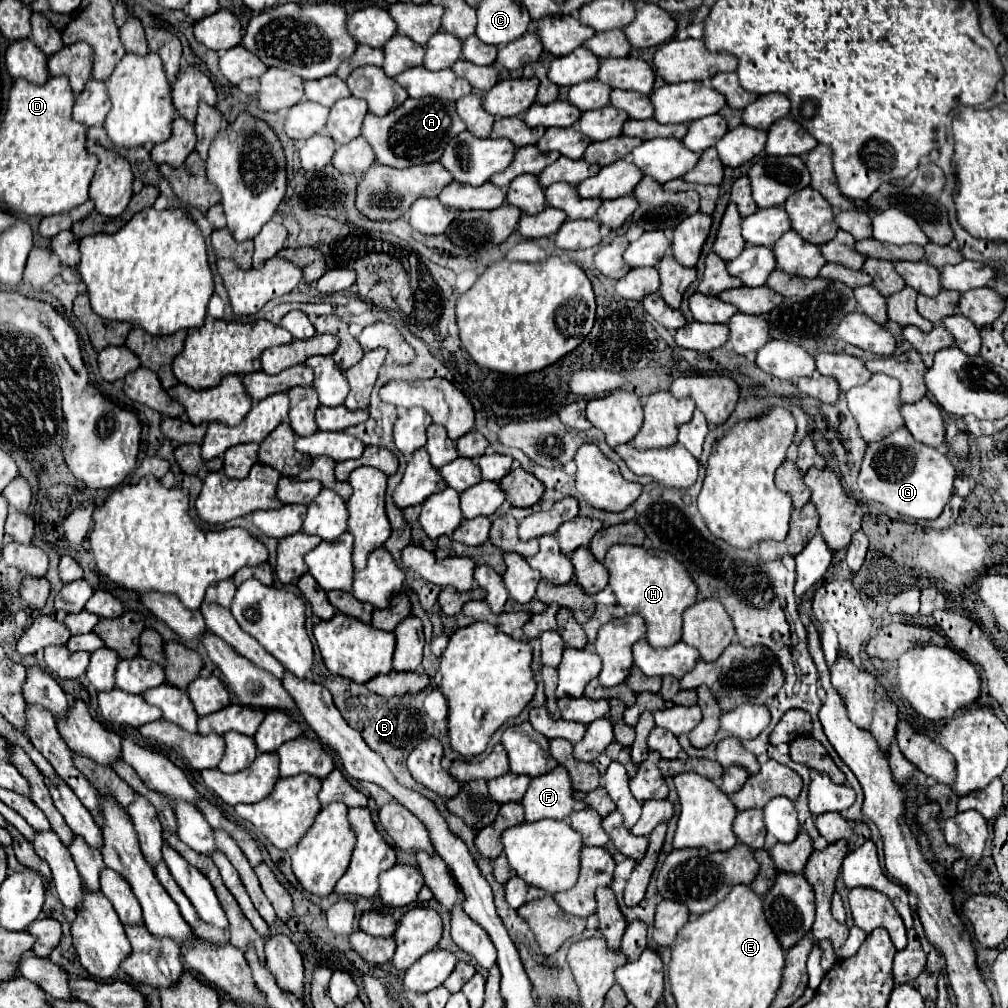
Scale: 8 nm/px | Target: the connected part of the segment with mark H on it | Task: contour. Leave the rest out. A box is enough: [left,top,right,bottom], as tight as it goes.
[604,546,696,648]

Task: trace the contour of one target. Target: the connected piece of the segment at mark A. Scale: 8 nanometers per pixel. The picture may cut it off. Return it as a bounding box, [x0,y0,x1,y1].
[362,98,466,168]

